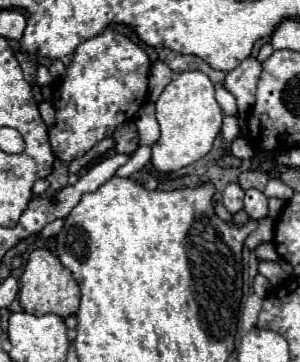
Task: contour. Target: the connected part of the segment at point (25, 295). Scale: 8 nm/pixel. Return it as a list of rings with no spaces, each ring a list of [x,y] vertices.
[[[33,250],[21,276],[21,290],[19,290],[21,308],[35,316],[57,314],[61,318],[67,318],[71,314],[77,314],[79,300],[81,300],[79,286],[71,278],[71,272],[59,262],[59,258],[53,256],[49,250]]]

